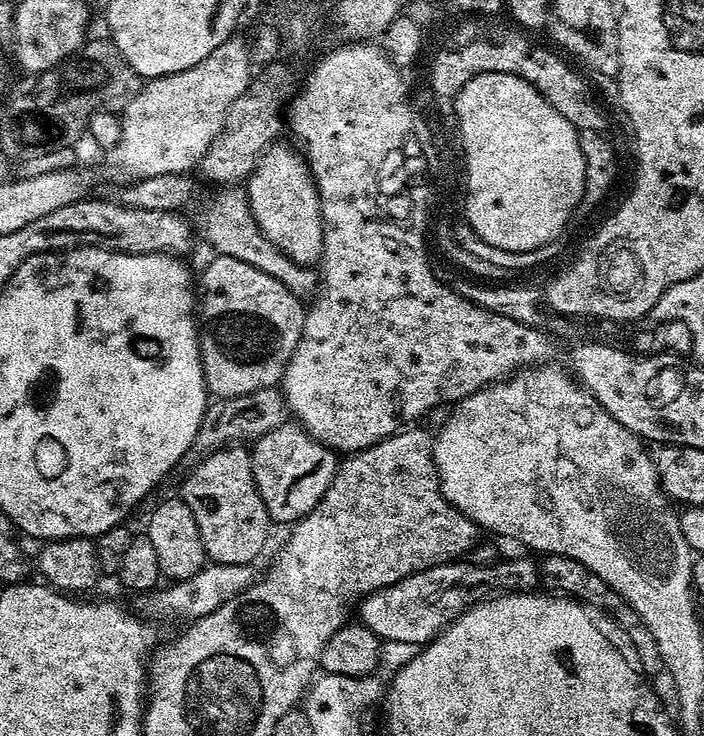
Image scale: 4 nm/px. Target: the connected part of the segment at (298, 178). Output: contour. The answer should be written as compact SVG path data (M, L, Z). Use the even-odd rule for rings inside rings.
M273 143L261 154L256 169L248 177L246 204L250 209L251 219L258 222L262 234L272 245L285 252L295 264L312 266L321 259L324 249L320 195L303 155L298 154L295 147L287 148L280 143Z

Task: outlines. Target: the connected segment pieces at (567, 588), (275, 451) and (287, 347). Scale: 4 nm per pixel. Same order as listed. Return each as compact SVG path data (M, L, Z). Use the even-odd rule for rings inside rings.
M547 555L540 565L541 583L549 591L567 595L593 609L600 608L611 614L632 642L640 660L641 665L639 664L639 667L645 675L653 676L664 670L661 656L658 654L655 645L650 643L648 632L638 618L637 612L605 580L598 578L584 563L578 562L577 559L566 558L565 555Z
M289 422L270 430L266 435L260 436L250 448L252 457L252 469L254 470L254 482L258 494L262 494L262 502L268 511L269 521L280 524L295 525L297 520L308 516L314 506L326 494L330 482L334 478L338 467L338 456L333 449L319 444L299 423Z
M213 255L214 258L198 276L198 335L204 381L216 398L241 396L254 390L277 387L283 381L284 368L294 354L304 325L305 305L278 278L270 278L258 266L238 262L238 258ZM232 316L244 327L244 332L232 332Z

